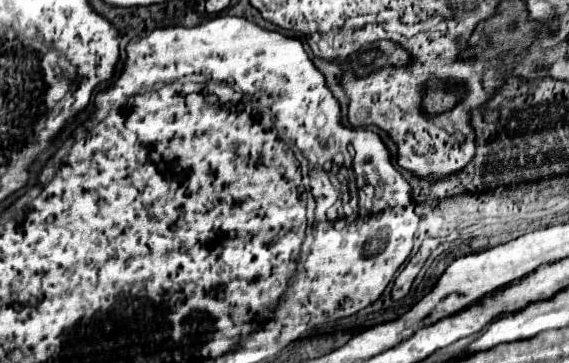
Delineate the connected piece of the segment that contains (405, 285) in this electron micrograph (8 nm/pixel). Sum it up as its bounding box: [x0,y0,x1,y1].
[392,246,428,300]

